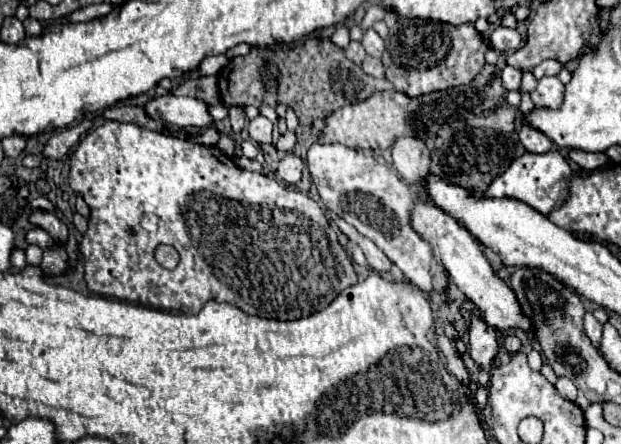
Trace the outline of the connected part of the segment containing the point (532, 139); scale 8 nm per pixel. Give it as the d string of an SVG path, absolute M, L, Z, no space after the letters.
M522 125L522 129L520 129L520 143L530 153L548 153L552 149L552 141L528 125Z

